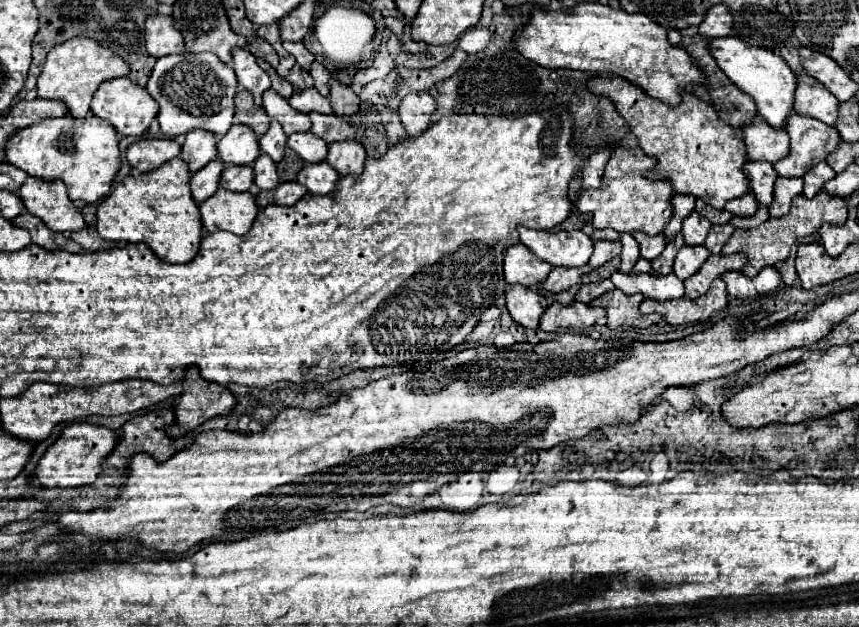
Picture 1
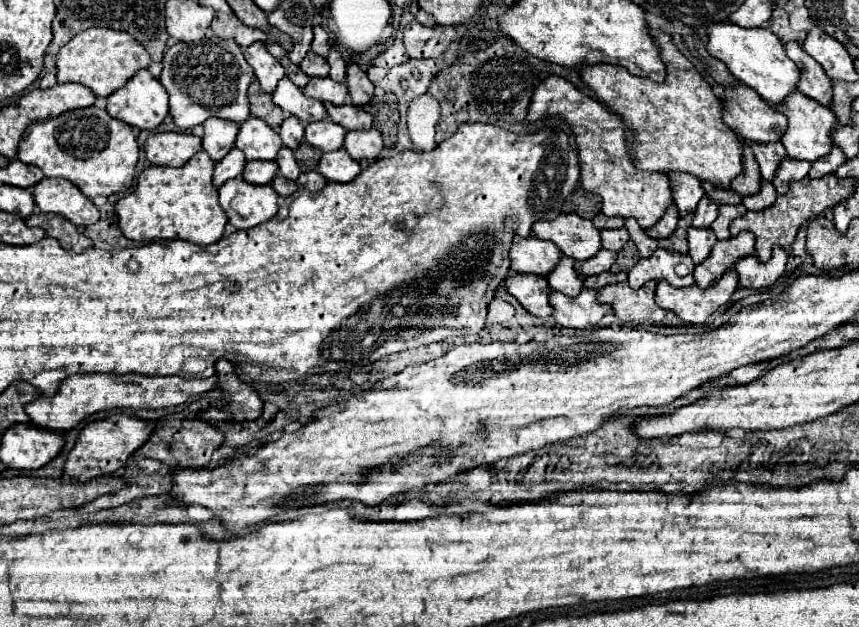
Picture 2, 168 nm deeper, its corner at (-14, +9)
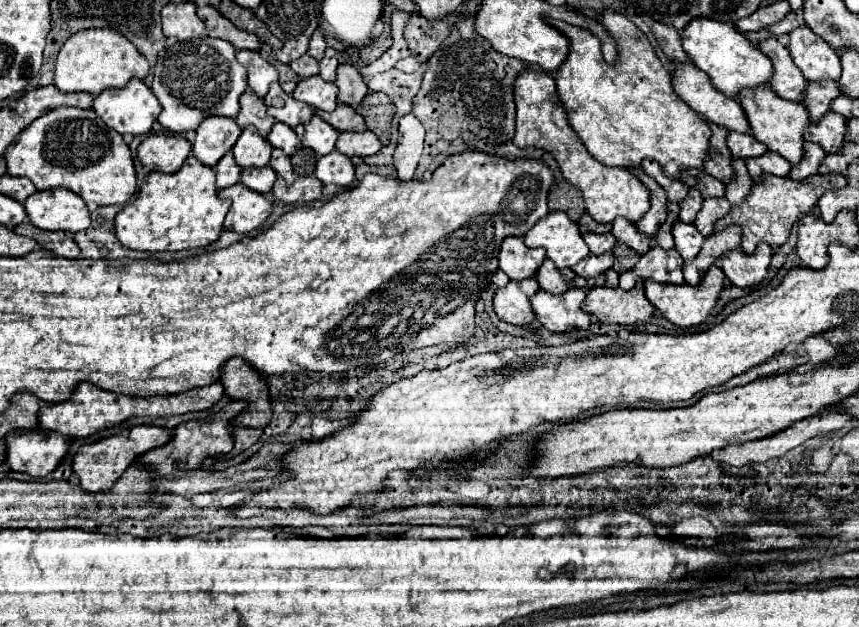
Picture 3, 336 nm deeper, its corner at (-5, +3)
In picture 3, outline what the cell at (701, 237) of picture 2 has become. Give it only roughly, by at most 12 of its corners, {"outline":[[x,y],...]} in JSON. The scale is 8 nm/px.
{"outline":[[674,222],[676,250],[690,262],[702,248],[702,234],[694,224]]}

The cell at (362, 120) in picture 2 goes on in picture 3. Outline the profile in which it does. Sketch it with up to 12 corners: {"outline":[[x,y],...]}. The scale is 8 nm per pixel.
{"outline":[[350,106],[318,114],[338,132],[366,130],[364,118]]}

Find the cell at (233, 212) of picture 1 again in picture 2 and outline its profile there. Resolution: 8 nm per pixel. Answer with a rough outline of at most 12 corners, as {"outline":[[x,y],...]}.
{"outline":[[243,178],[219,188],[229,224],[255,228],[277,214],[271,186]]}

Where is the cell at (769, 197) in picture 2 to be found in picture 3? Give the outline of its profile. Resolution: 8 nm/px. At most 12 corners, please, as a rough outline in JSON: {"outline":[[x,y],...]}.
{"outline":[[734,160],[736,178],[726,186],[730,204],[746,202],[754,180],[744,160]]}

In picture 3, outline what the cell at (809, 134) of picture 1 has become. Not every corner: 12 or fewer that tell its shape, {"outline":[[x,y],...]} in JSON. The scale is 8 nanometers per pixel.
{"outline":[[742,90],[752,134],[798,164],[810,124],[802,102]]}

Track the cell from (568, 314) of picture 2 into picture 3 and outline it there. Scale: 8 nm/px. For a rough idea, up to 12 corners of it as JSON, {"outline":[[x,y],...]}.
{"outline":[[570,288],[564,296],[540,290],[534,314],[550,332],[590,326],[582,310],[586,292]]}

